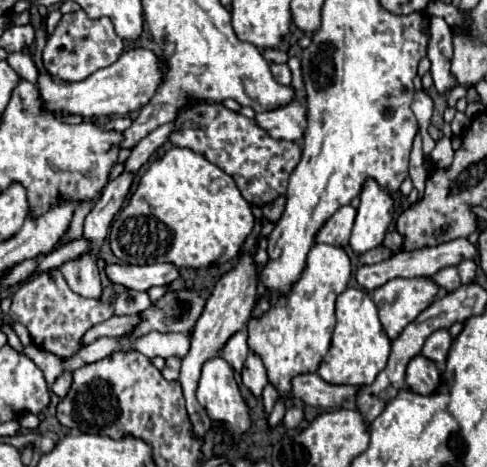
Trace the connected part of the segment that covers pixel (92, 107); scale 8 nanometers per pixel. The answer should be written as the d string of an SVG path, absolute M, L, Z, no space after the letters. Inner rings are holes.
M132 48L124 52L114 64L94 72L90 78L82 82L62 82L50 74L42 74L38 78L38 90L46 108L50 112L66 112L66 114L80 114L84 118L94 116L126 116L128 112L136 112L150 98L156 94L158 86L164 80L164 62L152 50L146 48Z

